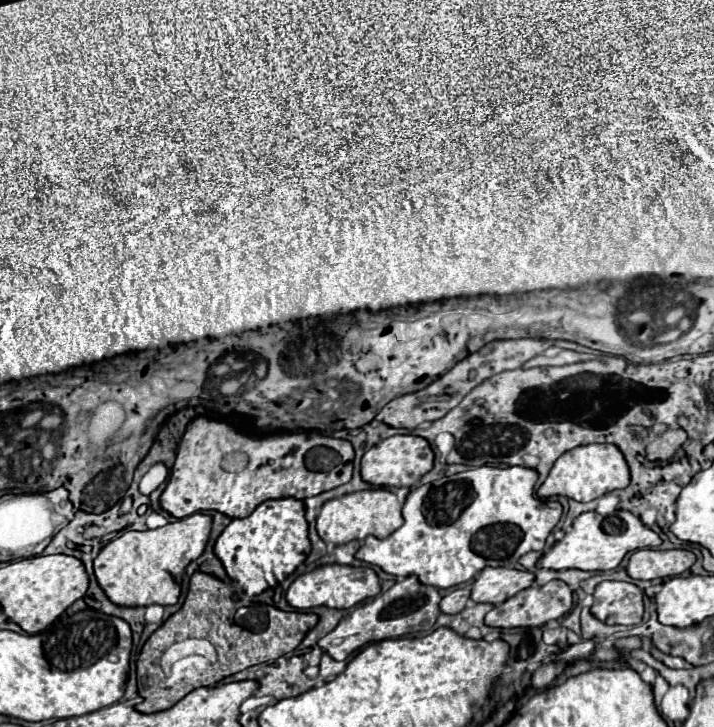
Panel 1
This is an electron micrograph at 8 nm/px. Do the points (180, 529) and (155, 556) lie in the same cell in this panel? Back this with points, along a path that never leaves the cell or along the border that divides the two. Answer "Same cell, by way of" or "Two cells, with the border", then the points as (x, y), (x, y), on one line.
Same cell, by way of (171, 543)

